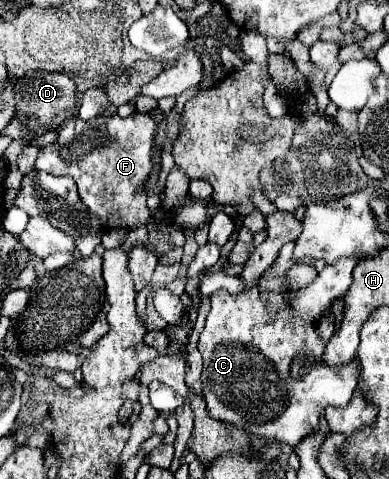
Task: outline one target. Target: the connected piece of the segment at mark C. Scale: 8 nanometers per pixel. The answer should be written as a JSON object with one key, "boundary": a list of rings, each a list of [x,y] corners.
{"boundary":[[[251,287],[239,295],[217,291],[211,295],[211,311],[198,341],[203,358],[203,397],[207,401],[209,415],[237,425],[251,435],[297,447],[299,441],[309,437],[319,427],[319,419],[325,409],[345,407],[357,387],[357,367],[353,363],[329,367],[323,361],[325,347],[327,341],[317,335],[315,323],[303,321],[299,315],[291,315],[285,309],[271,309],[271,305],[261,299],[257,287]]]}

